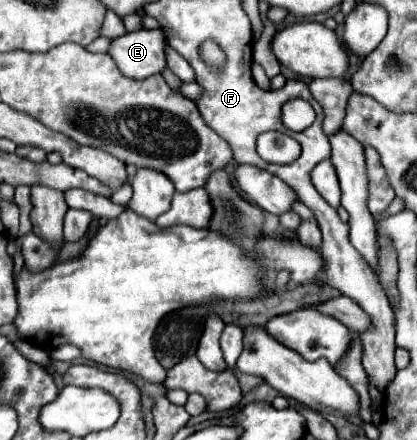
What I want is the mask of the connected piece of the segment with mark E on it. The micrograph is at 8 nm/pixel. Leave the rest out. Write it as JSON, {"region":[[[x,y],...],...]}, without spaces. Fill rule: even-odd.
{"region":[[[142,28],[110,40],[108,54],[112,56],[112,60],[126,78],[142,80],[166,68],[164,46],[166,36],[160,28],[158,30]]]}

